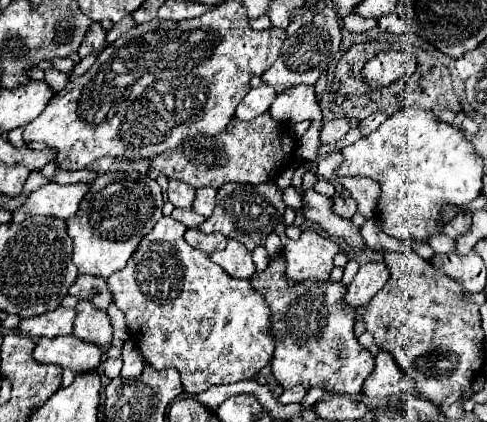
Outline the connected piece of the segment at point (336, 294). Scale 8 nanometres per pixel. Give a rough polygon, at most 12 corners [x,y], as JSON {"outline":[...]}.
{"outline":[[249,279],[271,309],[273,377],[357,395],[373,355],[341,281]]}

